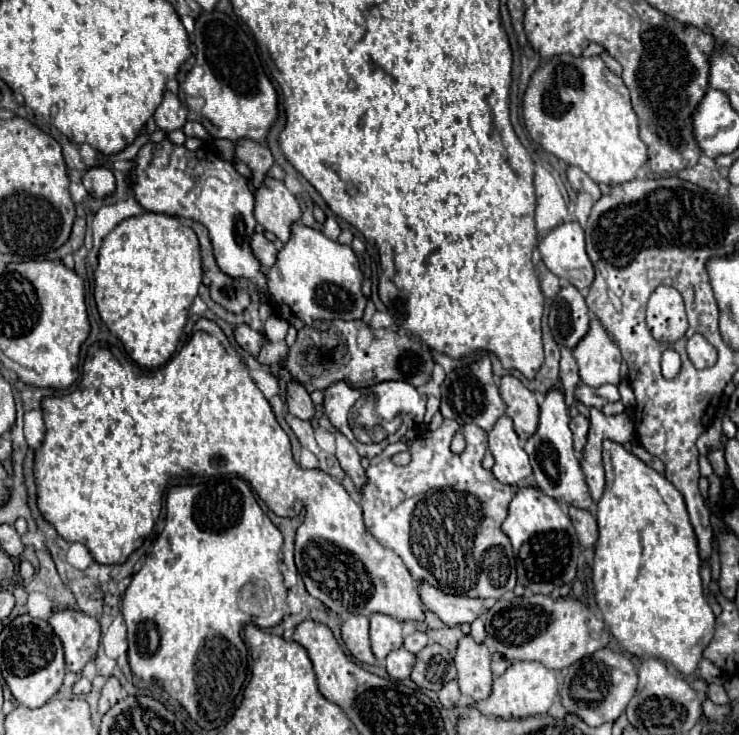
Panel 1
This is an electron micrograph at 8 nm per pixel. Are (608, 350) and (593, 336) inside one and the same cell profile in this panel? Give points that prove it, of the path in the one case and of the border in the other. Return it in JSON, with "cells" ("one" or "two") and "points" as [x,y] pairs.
{"cells":"one","points":[[604,339]]}

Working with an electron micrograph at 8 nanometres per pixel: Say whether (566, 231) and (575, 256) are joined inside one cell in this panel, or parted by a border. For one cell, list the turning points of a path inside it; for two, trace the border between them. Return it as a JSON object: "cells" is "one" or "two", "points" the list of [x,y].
{"cells":"one","points":[[569,244]]}

